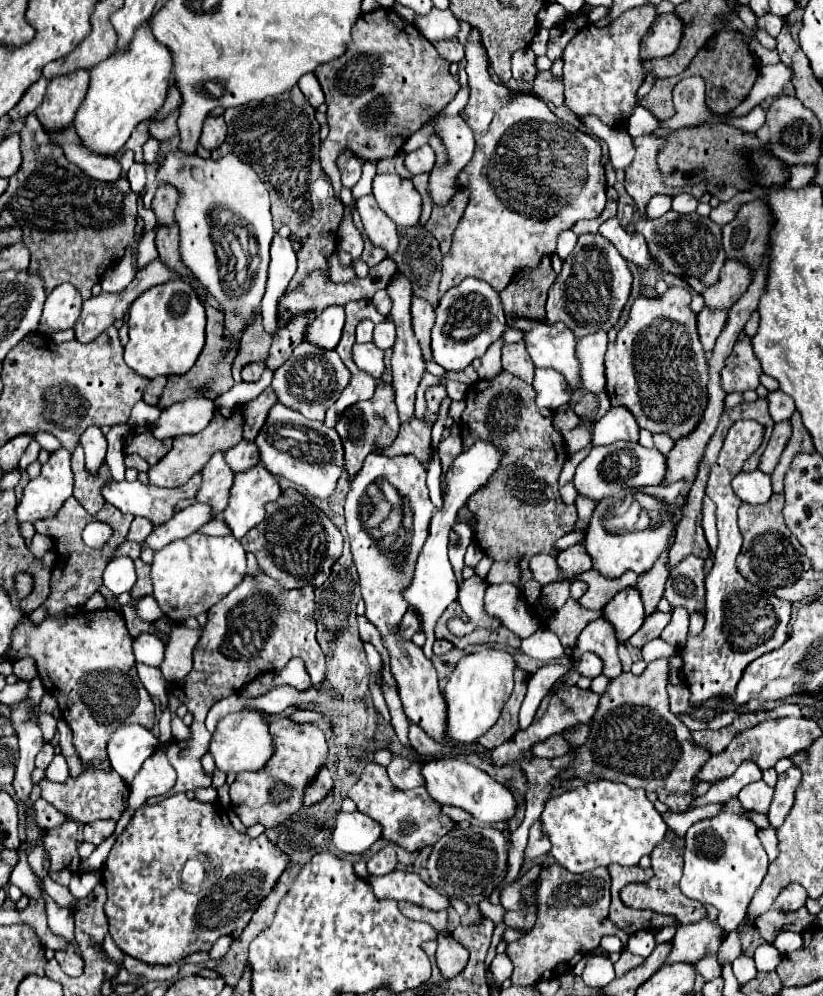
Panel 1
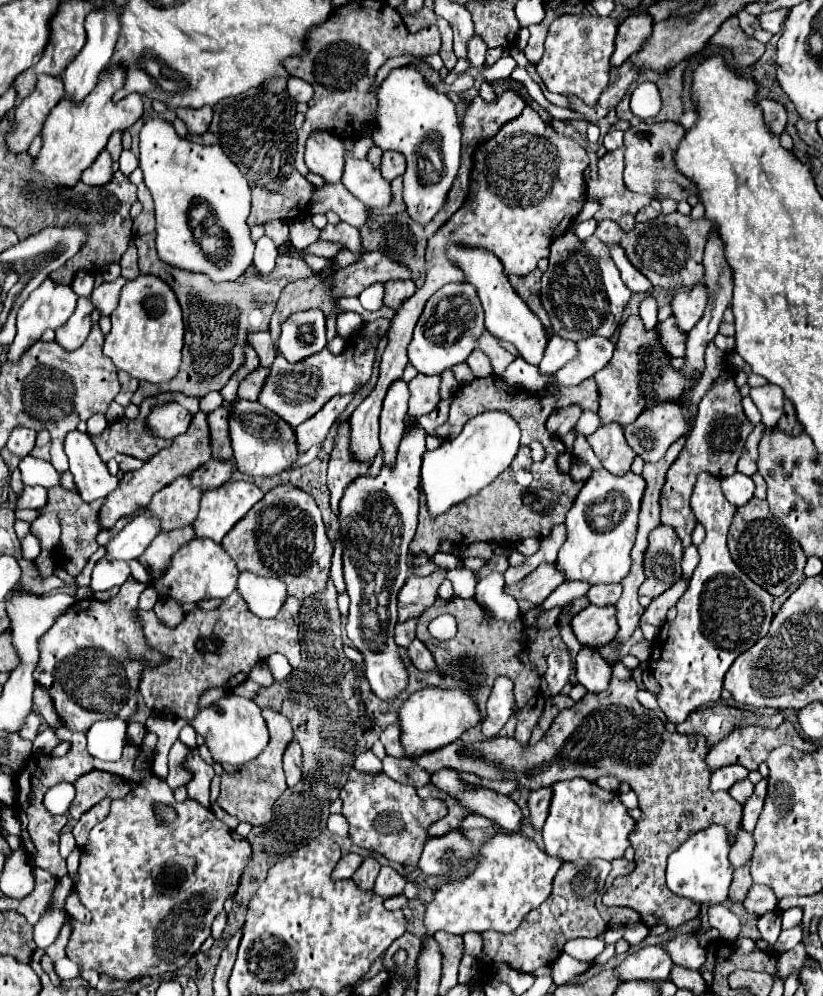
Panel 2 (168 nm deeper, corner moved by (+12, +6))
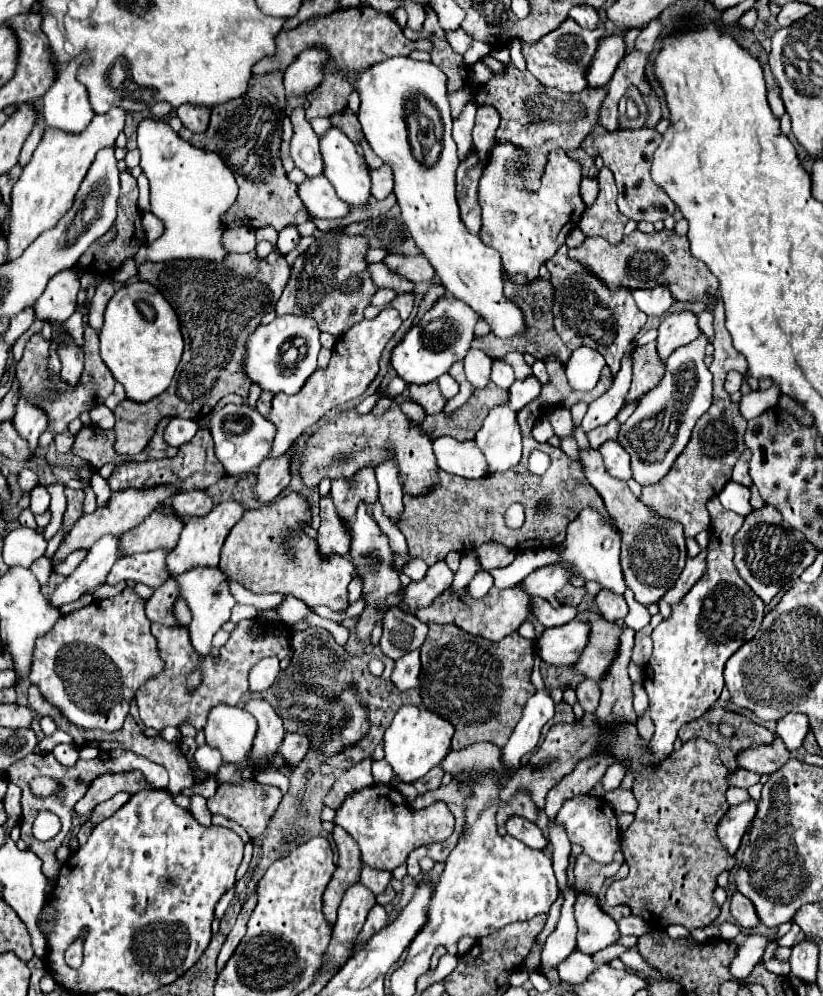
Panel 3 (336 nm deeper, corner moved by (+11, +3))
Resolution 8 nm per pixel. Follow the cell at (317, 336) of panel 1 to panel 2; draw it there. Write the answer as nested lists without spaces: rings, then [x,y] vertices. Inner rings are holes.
[[[319,308],[291,314],[281,324],[279,352],[289,362],[299,362],[327,346],[325,340],[325,314]]]

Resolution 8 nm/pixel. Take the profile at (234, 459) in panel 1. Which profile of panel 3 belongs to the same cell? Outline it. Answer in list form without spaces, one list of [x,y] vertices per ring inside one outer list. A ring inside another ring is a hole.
[[[206,491],[180,493],[172,497],[172,511],[176,517],[182,517],[182,521],[188,517],[204,517],[212,511],[212,499],[206,495]]]

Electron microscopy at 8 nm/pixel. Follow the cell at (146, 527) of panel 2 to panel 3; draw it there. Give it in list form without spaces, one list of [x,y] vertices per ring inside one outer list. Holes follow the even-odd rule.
[[[102,537],[98,543],[92,545],[86,559],[72,571],[50,595],[50,603],[60,609],[66,603],[76,601],[80,595],[94,591],[98,585],[104,583],[108,569],[118,561],[118,537]]]

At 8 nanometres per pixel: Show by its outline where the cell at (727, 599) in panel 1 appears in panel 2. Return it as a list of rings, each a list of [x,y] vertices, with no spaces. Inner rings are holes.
[[[699,472],[691,494],[691,510],[707,530],[699,546],[701,562],[695,568],[687,592],[677,602],[677,618],[665,622],[649,660],[649,668],[661,684],[657,702],[673,724],[683,722],[699,706],[713,704],[721,698],[725,672],[739,654],[767,636],[773,620],[773,596],[753,584],[727,550],[727,530],[737,508],[723,496],[715,476]]]

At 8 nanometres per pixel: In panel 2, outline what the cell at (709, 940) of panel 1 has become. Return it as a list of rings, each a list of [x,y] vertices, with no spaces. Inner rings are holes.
[[[653,944],[639,948],[629,954],[615,970],[619,972],[619,980],[667,980],[673,968],[673,960],[667,954],[663,944]]]

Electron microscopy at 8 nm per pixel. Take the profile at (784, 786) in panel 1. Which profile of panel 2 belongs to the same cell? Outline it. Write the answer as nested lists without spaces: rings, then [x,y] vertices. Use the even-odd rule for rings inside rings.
[[[763,778],[761,782],[755,784],[753,796],[751,796],[751,798],[745,802],[745,806],[743,806],[741,826],[743,826],[747,832],[753,832],[753,830],[755,830],[755,822],[757,822],[761,810],[763,810],[765,796],[767,796],[767,778]]]

